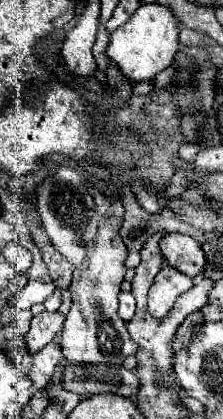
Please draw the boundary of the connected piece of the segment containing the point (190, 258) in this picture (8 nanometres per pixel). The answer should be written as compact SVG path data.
M171 233L169 237L163 237L159 245L167 265L171 265L173 269L179 269L187 277L197 277L203 273L205 255L201 245L193 237Z

